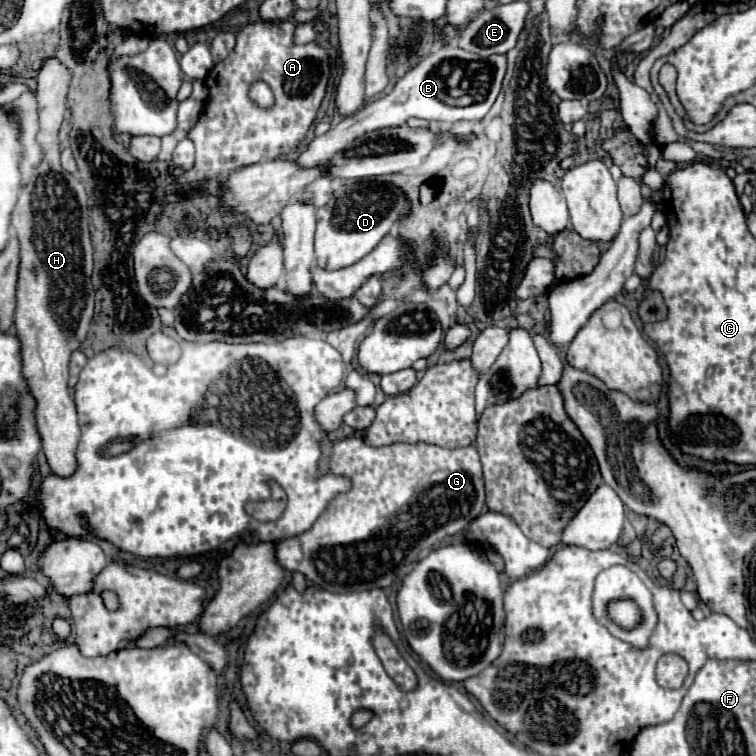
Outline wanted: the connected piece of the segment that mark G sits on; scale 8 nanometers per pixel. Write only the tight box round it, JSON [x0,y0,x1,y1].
[280,438,484,592]

